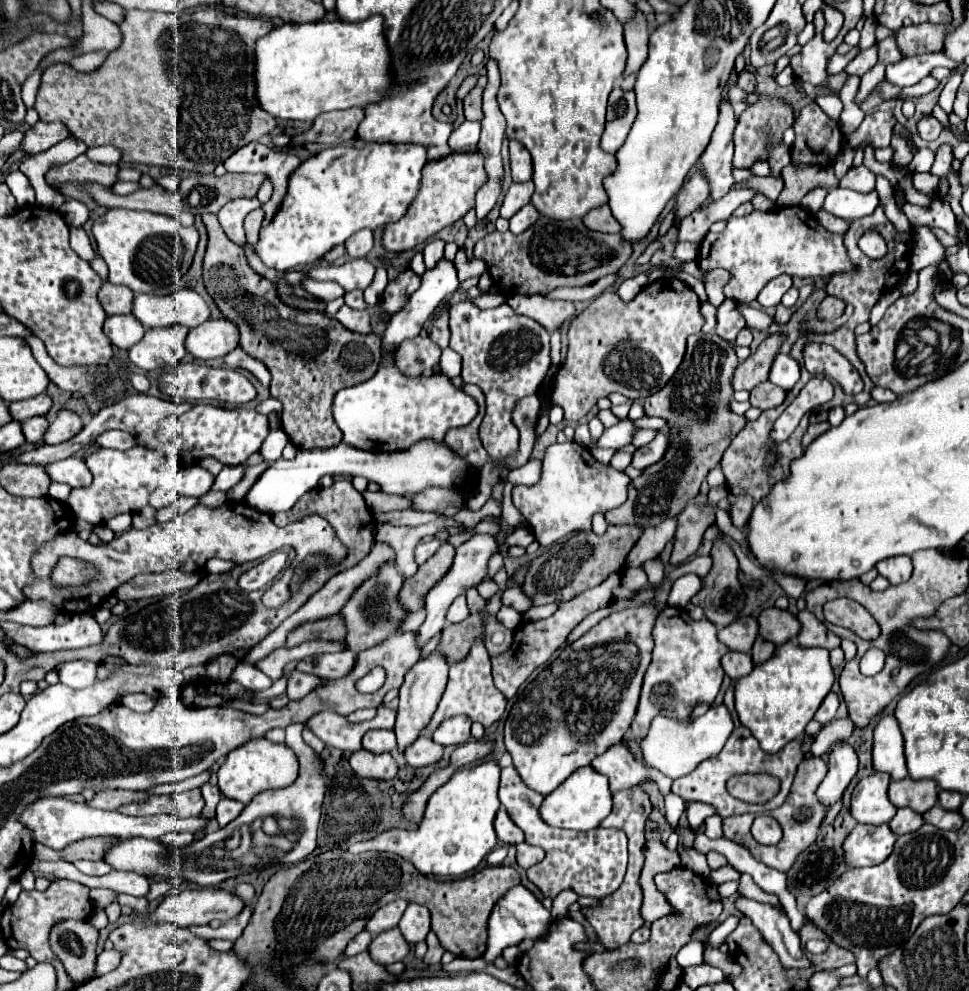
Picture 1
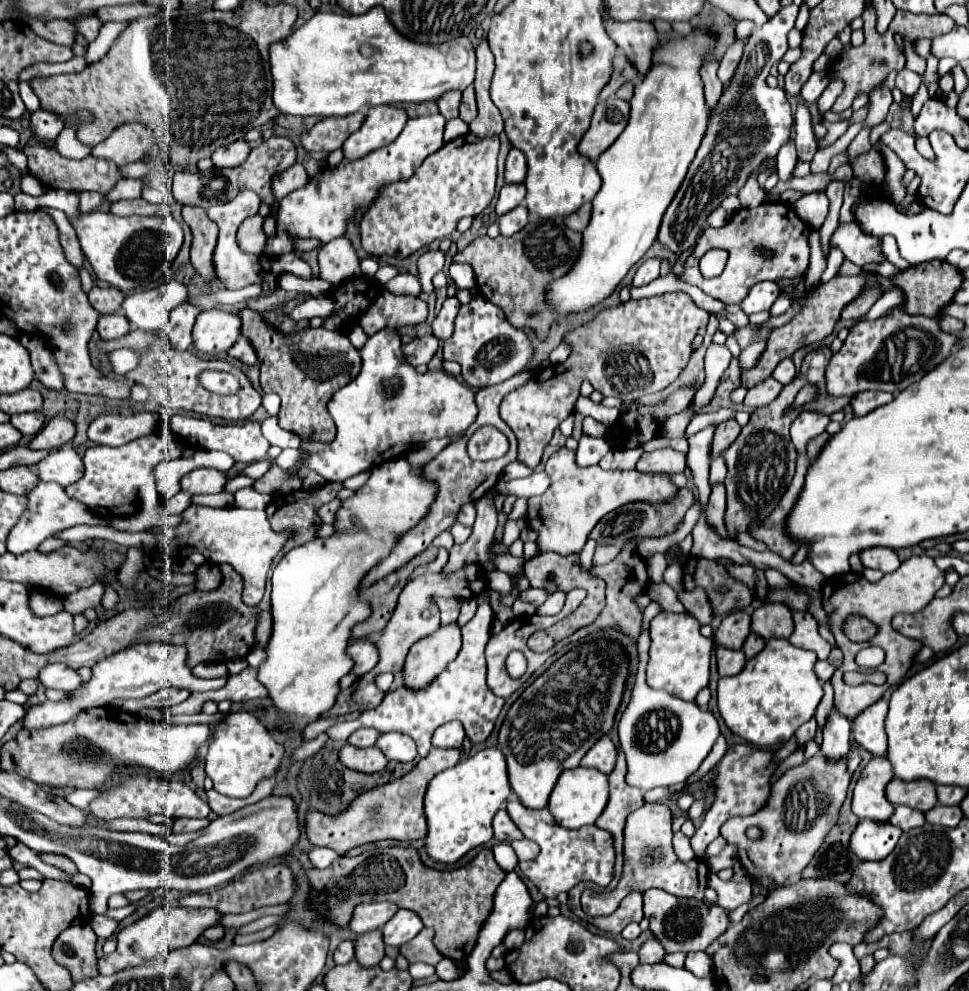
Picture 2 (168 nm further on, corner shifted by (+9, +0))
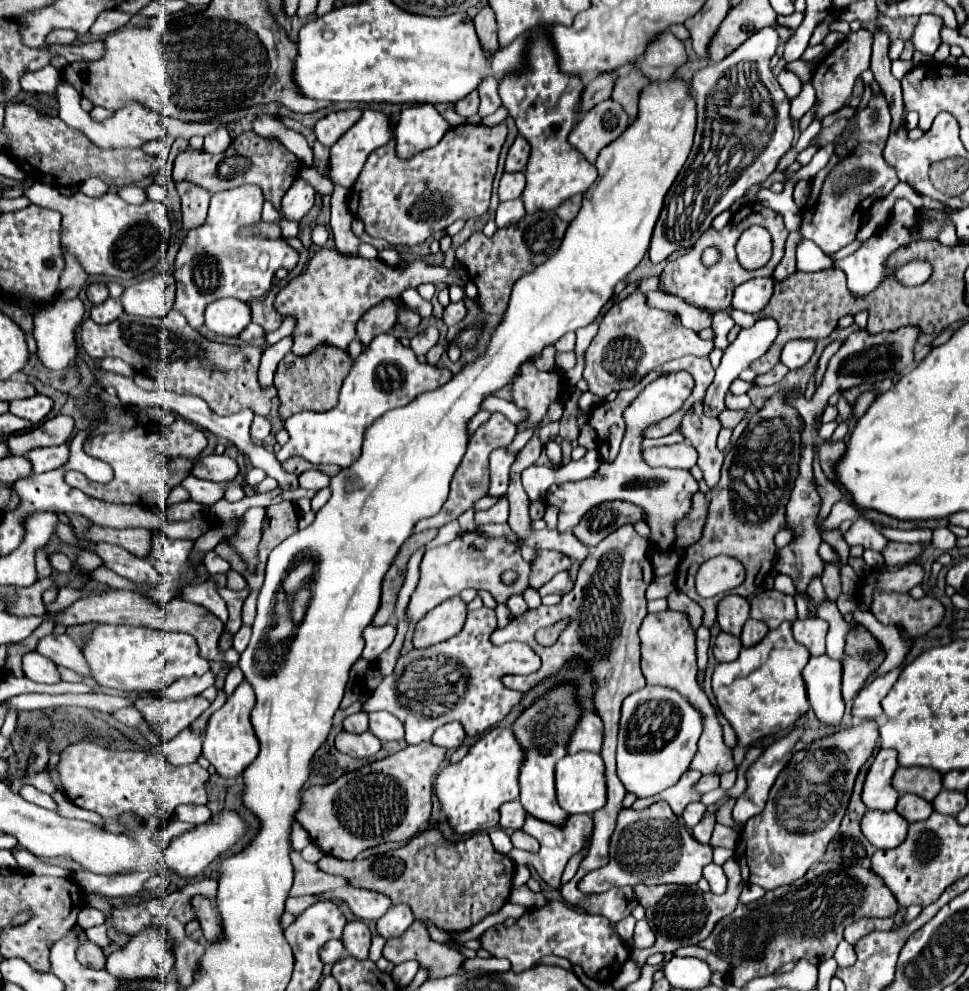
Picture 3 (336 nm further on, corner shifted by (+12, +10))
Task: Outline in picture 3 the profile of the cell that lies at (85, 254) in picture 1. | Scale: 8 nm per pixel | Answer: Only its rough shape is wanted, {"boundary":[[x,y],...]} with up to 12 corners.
{"boundary":[[78,298],[34,316],[38,358],[64,370],[76,358]]}

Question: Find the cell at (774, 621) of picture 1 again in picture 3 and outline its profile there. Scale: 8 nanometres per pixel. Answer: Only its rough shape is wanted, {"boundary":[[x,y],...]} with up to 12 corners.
{"boundary":[[778,590],[752,598],[750,618],[774,630],[796,620],[794,598]]}

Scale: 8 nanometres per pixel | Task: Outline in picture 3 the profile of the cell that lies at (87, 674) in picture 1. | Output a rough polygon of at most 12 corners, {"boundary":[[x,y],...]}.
{"boundary":[[38,652],[22,656],[24,676],[60,682],[56,664]]}

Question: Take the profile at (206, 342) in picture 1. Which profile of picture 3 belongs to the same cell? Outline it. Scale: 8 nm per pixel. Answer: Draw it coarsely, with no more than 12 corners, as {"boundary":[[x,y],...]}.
{"boundary":[[222,298],[206,308],[206,326],[238,336],[250,322],[248,302]]}

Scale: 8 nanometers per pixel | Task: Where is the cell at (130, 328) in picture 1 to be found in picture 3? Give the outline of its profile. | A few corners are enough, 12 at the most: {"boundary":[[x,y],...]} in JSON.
{"boundary":[[114,298],[92,308],[96,324],[116,320],[124,310]]}

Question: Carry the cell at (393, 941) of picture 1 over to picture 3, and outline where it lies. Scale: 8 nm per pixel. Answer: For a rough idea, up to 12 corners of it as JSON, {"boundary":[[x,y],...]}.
{"boundary":[[348,922],[342,934],[346,952],[368,958],[372,934],[364,922]]}

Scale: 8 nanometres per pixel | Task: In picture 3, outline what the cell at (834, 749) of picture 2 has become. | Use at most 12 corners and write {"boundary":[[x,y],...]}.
{"boundary":[[810,658],[802,670],[812,710],[824,726],[844,714],[842,664]]}

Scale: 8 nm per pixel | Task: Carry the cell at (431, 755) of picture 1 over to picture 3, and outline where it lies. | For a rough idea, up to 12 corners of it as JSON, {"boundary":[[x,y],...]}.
{"boundary":[[370,712],[370,732],[382,740],[402,740],[402,722],[388,712]]}

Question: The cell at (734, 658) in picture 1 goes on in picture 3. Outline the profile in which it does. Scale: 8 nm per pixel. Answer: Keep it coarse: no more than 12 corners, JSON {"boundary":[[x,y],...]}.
{"boundary":[[720,632],[714,644],[718,662],[734,662],[740,638]]}

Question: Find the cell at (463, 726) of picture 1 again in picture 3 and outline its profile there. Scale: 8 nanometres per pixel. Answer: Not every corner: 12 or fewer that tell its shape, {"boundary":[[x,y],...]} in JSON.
{"boundary":[[458,722],[444,724],[432,736],[432,744],[456,750],[464,742]]}

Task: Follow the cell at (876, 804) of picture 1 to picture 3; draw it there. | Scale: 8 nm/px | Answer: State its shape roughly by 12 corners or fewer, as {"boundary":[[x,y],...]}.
{"boundary":[[880,750],[866,774],[862,802],[894,810],[896,750]]}

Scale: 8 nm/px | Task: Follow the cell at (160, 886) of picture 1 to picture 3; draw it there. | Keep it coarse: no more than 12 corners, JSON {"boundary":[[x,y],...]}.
{"boundary":[[88,908],[80,910],[78,926],[88,928],[104,924],[100,910]]}

